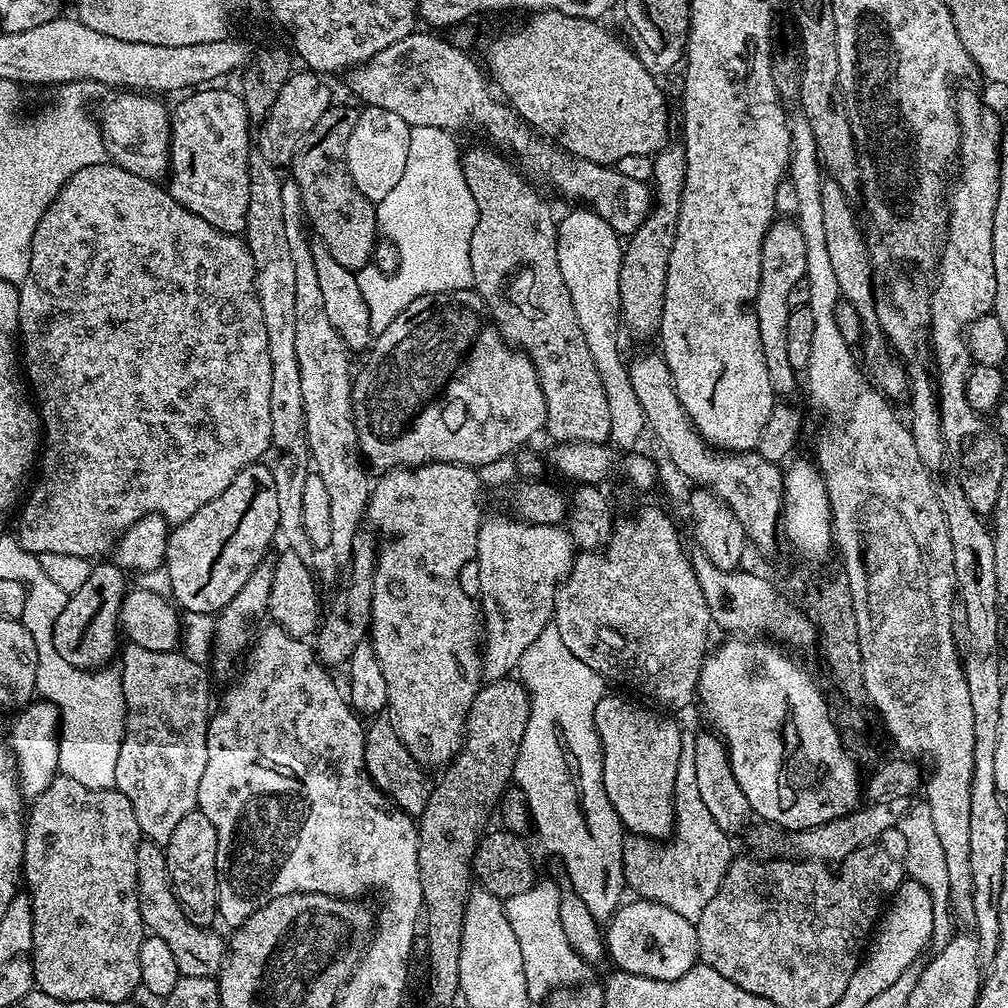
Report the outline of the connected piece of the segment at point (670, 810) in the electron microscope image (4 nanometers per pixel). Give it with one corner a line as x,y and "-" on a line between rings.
605,694
594,710
594,722
596,733
600,736
600,749
602,750
604,793
606,798
610,798
610,806
614,806
618,818
631,835
645,836
648,840
660,842
671,837
676,827
674,782
678,778
678,762
682,754
682,738
685,733
668,717
671,715
655,707
647,707
643,708
642,705
635,704
634,701
627,700
624,696

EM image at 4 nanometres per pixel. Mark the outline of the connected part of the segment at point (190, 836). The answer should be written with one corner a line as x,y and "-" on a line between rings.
199,810
186,814
178,822
170,842
164,848
164,857
170,870
172,889
180,903
180,909
195,924
211,925
217,919
216,910
216,855
218,854
218,834
214,822

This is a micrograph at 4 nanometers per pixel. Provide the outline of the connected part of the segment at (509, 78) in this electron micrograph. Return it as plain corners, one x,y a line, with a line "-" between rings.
533,12
525,20
528,21
521,28
516,28
513,32
508,32
505,36
498,37
489,46
486,72
490,77
491,83
498,89
499,95
511,107
515,108
516,113
528,123
529,128
535,130
541,137
547,138
551,143
559,146
569,156
576,156
579,160
589,160
595,164
603,164
605,166
615,166
620,158
630,155
653,157
669,143
668,100
664,97
664,92
660,89
659,82
655,80
657,77
650,71
649,65
643,64
629,45
627,48
614,33
607,32
602,26
603,23
587,20
581,16
567,16
561,12

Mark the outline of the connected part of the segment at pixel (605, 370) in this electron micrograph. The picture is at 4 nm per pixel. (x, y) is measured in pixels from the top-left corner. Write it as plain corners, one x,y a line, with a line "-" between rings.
584,206
563,216
557,223
556,245
562,280
570,293
575,317
594,360
595,370
606,392
610,413
609,443
621,451
630,449
647,429
645,411
630,383
627,363
620,352
620,271
624,248
621,237
595,211

